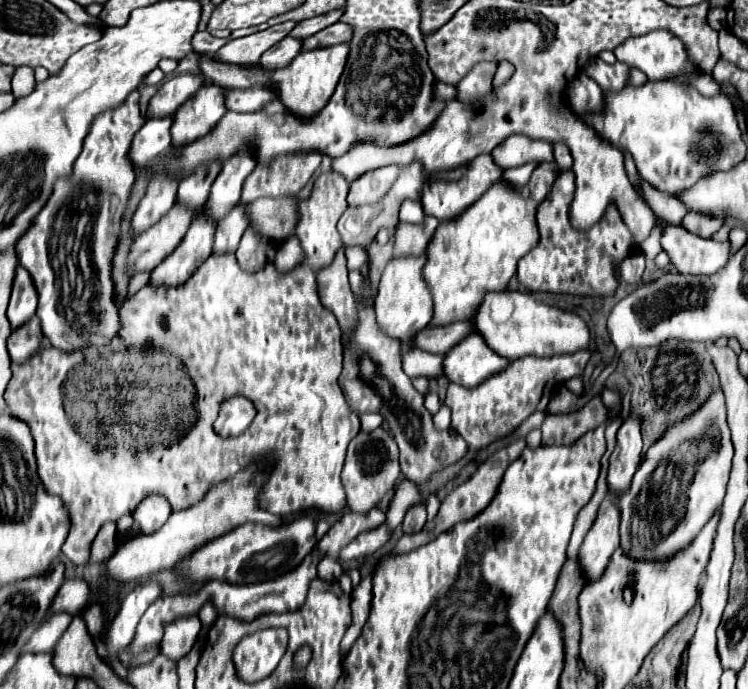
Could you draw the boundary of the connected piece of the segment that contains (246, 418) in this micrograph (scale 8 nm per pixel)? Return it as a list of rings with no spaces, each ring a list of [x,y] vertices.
[[[232,397],[222,403],[220,415],[214,423],[214,431],[220,433],[220,437],[240,435],[244,433],[244,429],[248,429],[254,415],[256,409],[246,397]]]

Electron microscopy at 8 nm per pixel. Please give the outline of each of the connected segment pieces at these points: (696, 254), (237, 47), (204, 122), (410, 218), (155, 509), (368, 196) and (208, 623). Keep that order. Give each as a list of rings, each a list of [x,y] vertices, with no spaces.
[[[660,221],[660,227],[660,245],[682,275],[712,275],[726,265],[728,243],[714,243],[712,239],[696,237],[670,221]]]
[[[286,21],[274,27],[268,27],[266,31],[242,37],[242,39],[230,39],[224,47],[220,47],[214,53],[214,59],[220,63],[228,63],[228,65],[240,65],[240,67],[252,67],[258,63],[260,55],[270,49],[274,43],[278,43],[280,39],[284,39],[292,27],[296,23],[294,21]]]
[[[220,85],[200,87],[172,115],[172,145],[178,147],[202,137],[220,121],[224,111],[224,89]]]
[[[406,199],[400,207],[400,221],[404,223],[422,223],[424,221],[424,209],[422,209],[422,203],[418,201],[410,201]]]
[[[150,495],[136,507],[132,517],[142,533],[154,533],[168,521],[170,505],[164,497]]]
[[[388,165],[388,167],[364,173],[362,177],[350,183],[348,205],[370,205],[380,201],[380,197],[384,197],[384,193],[396,181],[398,173],[400,173],[398,165]]]
[[[206,603],[206,605],[198,611],[198,617],[200,617],[200,621],[202,621],[202,627],[206,629],[206,627],[212,627],[212,625],[214,625],[214,621],[216,621],[218,615],[216,615],[212,603]]]

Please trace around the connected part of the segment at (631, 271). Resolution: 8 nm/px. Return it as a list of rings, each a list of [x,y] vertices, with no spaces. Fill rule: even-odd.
[[[630,255],[622,261],[620,267],[620,277],[626,283],[640,283],[642,281],[642,273],[644,273],[644,255]]]

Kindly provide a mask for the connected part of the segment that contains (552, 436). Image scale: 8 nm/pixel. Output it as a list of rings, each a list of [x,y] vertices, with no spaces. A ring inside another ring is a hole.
[[[594,395],[582,409],[572,413],[547,415],[542,423],[542,441],[544,445],[570,445],[589,430],[604,424],[608,455],[616,445],[616,431],[622,425],[622,419],[608,417],[610,409],[602,403],[600,395]]]

